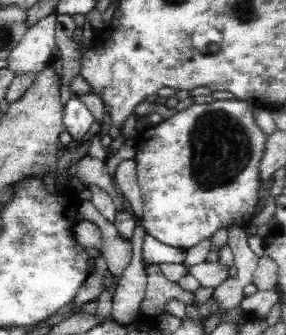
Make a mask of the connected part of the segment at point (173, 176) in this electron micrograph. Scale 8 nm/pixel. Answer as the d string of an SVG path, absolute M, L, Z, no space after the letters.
M238 99L214 100L212 103L197 104L192 103L191 106L176 112L174 116L163 120L156 125L156 128L150 126L145 128L144 132L140 132L140 140L136 144L136 156L134 162L137 164L138 182L142 193L143 215L140 217L142 225L145 227L150 235L156 240L173 246L174 248L192 248L196 244L200 244L202 240L210 238L214 232L218 232L218 228L232 228L232 226L246 226L248 222L254 217L254 210L258 202L258 196L261 190L260 186L260 162L262 161L262 154L266 148L267 134L261 131L254 121L253 115L254 106L246 101Z

